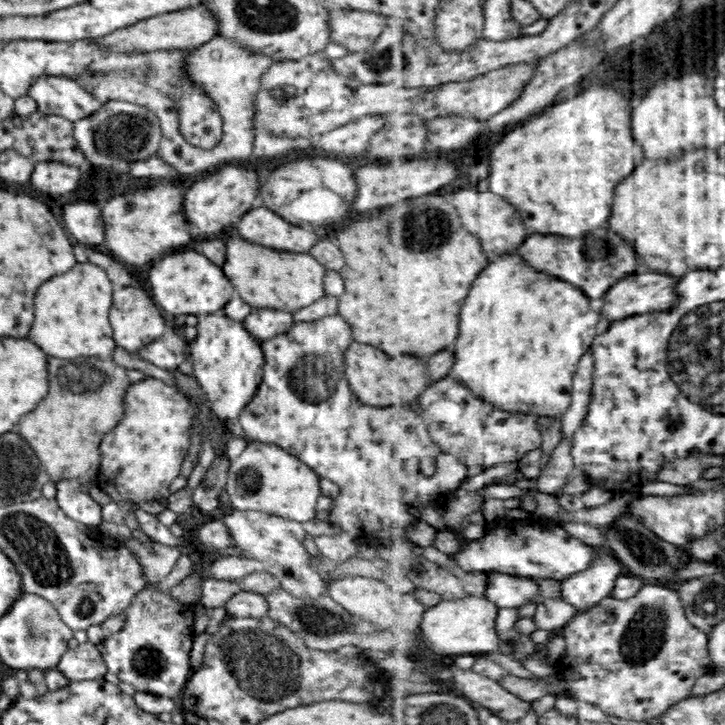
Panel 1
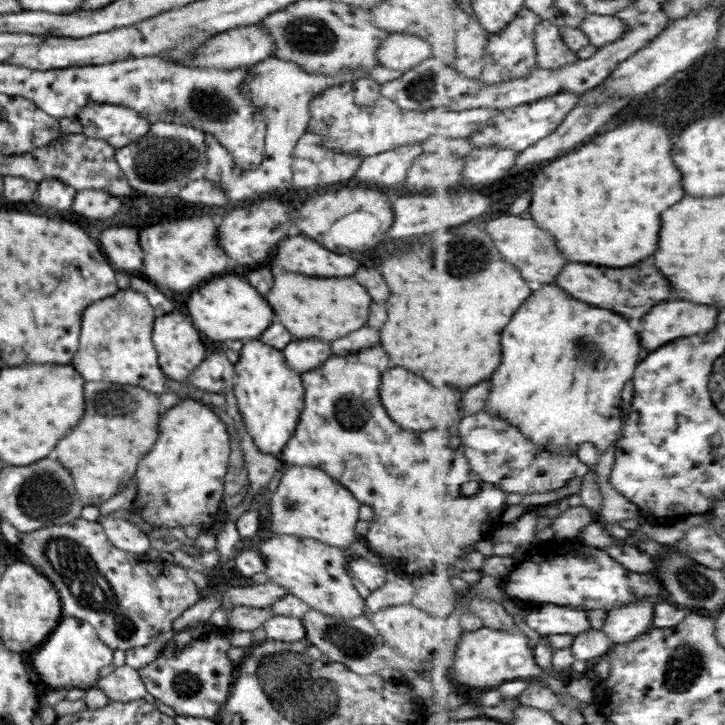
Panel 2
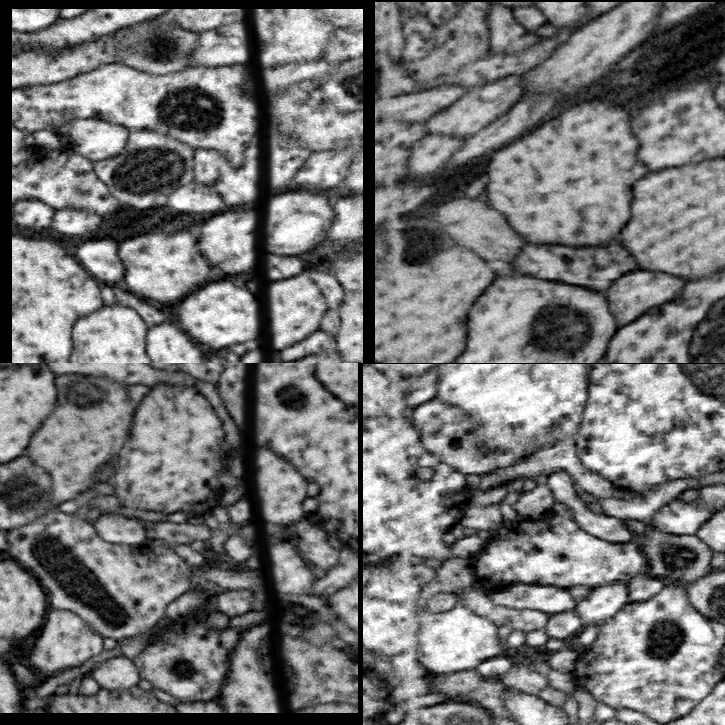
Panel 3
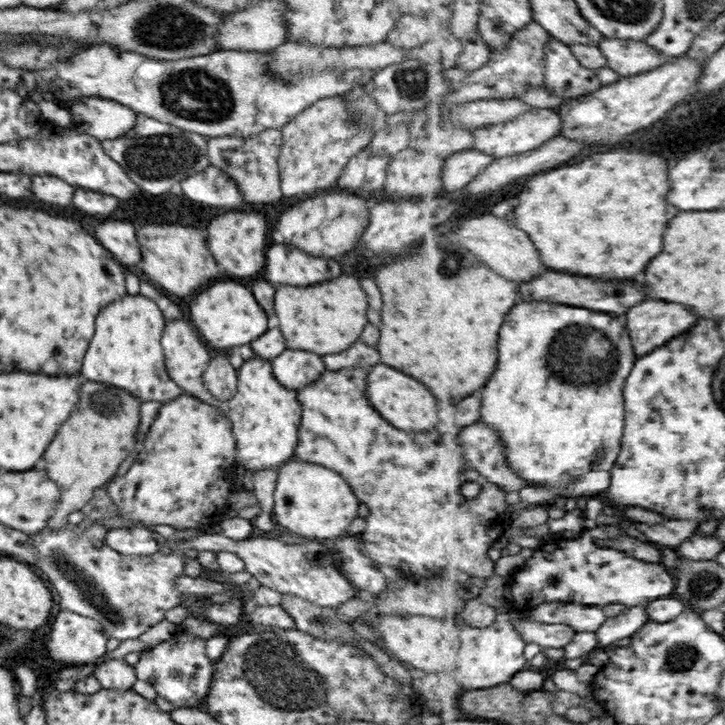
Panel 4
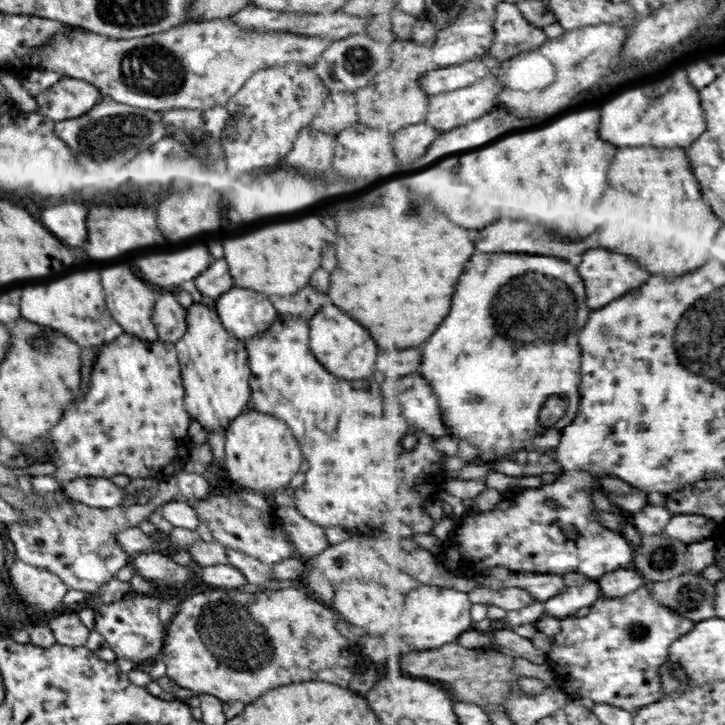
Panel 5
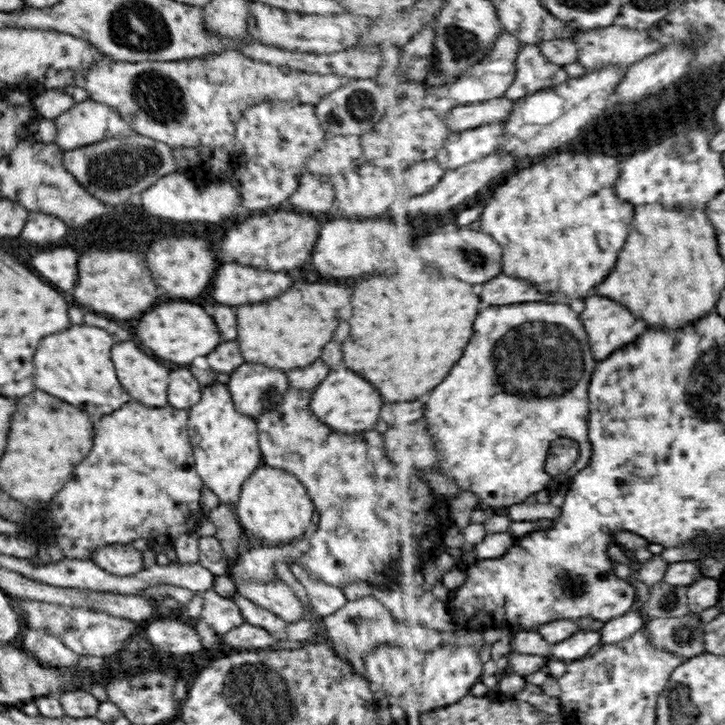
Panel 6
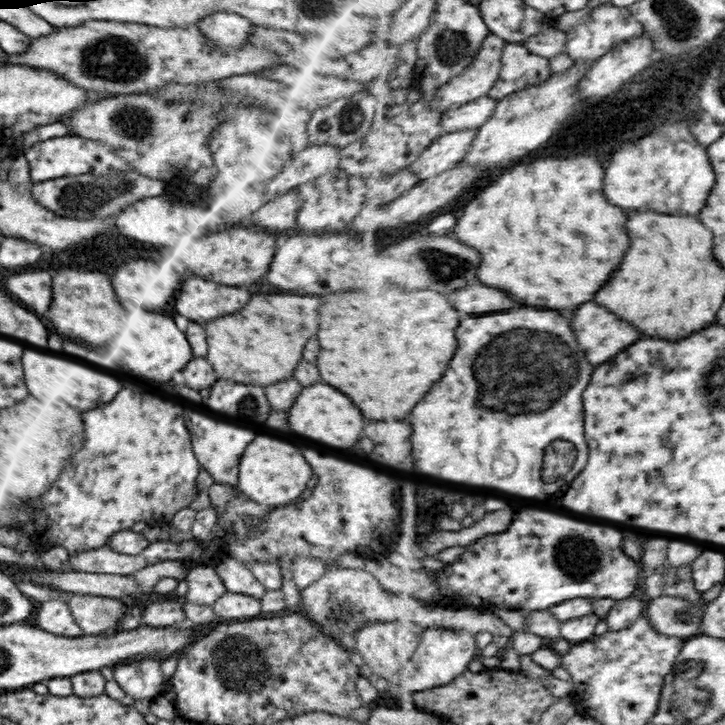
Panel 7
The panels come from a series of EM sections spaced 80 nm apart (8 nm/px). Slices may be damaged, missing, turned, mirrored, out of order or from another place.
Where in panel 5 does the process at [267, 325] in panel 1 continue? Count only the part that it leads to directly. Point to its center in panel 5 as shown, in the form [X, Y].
[242, 314]

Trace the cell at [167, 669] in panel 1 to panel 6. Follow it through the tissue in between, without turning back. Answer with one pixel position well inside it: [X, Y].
[144, 696]

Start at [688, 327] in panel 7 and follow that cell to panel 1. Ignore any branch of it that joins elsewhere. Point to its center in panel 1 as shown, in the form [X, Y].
[682, 216]

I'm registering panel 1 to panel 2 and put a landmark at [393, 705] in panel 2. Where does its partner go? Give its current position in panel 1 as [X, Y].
[352, 680]

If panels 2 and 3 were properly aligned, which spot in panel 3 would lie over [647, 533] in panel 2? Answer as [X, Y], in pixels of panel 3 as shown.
[617, 504]

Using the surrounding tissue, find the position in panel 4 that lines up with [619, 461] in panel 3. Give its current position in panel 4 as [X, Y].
[650, 486]

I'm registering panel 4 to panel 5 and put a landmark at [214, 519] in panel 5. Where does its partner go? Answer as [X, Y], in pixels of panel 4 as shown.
[258, 561]

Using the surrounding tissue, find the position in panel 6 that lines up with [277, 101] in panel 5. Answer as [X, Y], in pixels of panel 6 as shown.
[280, 143]

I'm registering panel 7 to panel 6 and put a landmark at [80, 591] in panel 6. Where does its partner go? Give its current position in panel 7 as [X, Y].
[86, 575]

